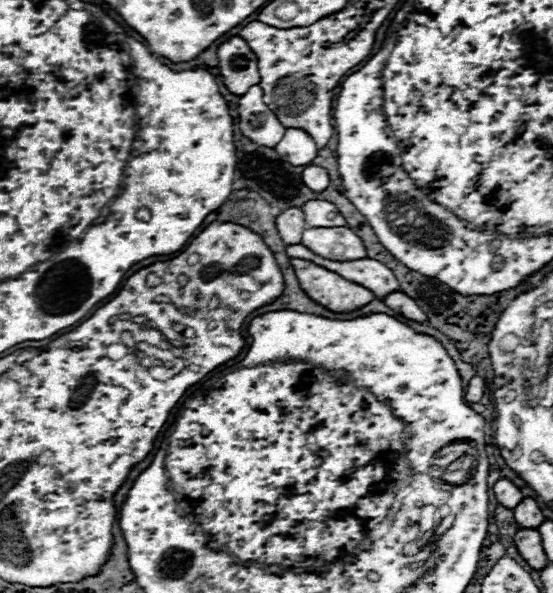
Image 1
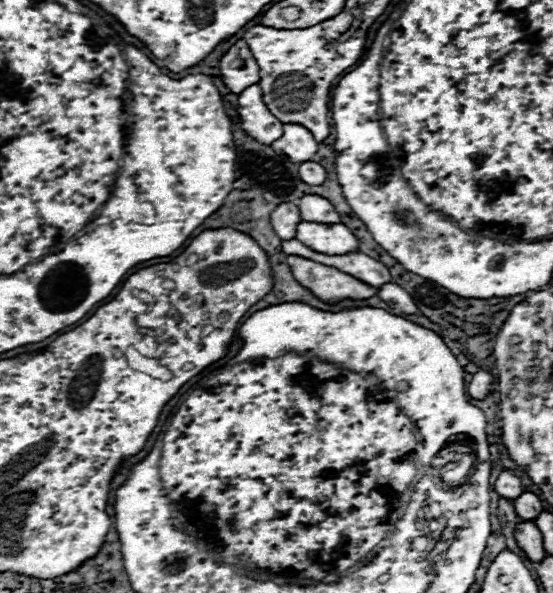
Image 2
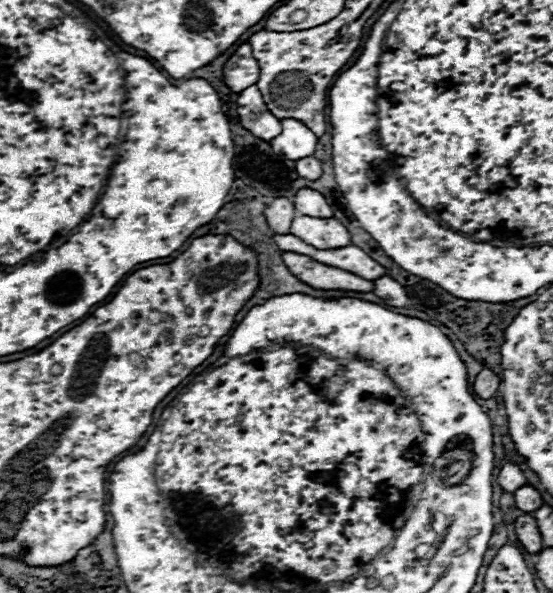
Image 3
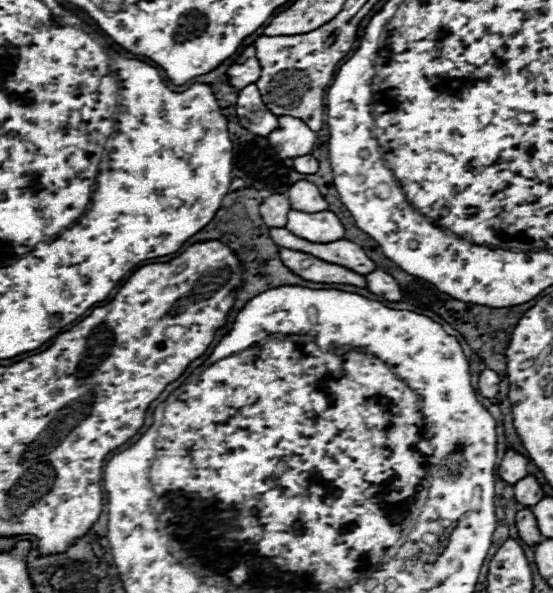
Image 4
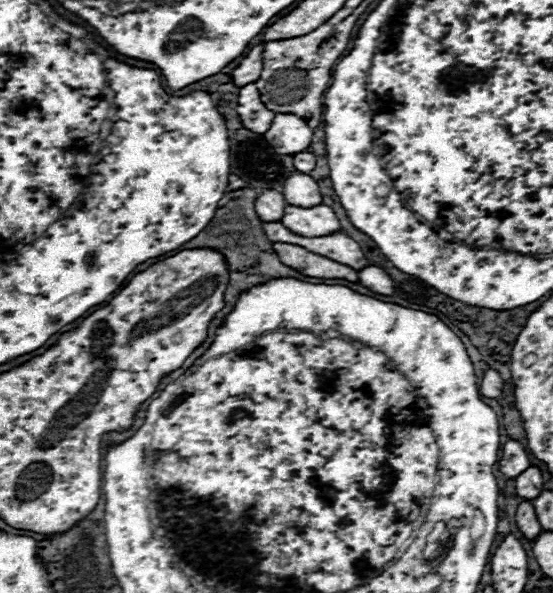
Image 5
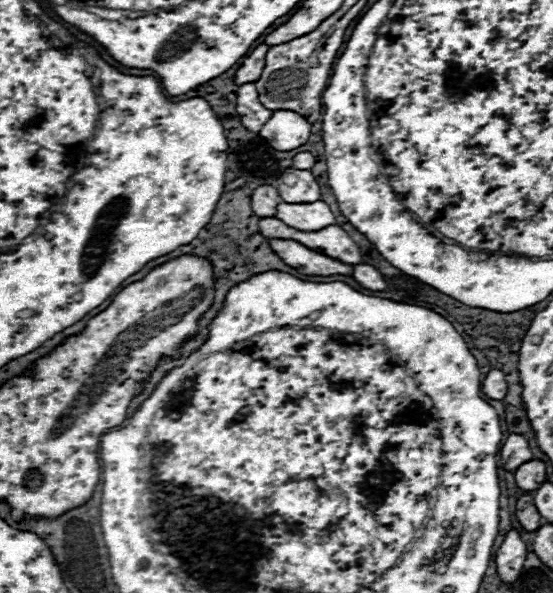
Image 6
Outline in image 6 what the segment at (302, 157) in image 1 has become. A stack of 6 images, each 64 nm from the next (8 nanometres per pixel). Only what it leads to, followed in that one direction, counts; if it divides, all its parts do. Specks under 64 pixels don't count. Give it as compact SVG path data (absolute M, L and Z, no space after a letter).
M274 110L268 124L262 126L260 136L266 138L274 150L288 152L308 140L310 122L292 110Z

